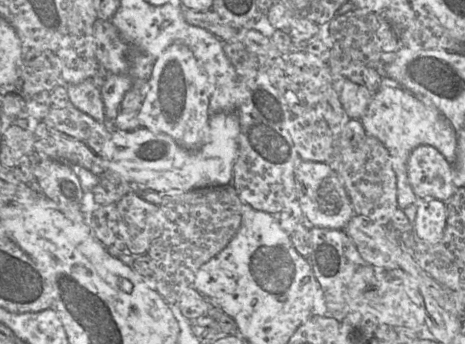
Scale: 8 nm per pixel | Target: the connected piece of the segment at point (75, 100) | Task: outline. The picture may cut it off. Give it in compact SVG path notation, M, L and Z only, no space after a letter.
M92 78L86 79L79 84L67 84L66 86L70 101L77 109L100 123L108 122L101 88L93 83Z

